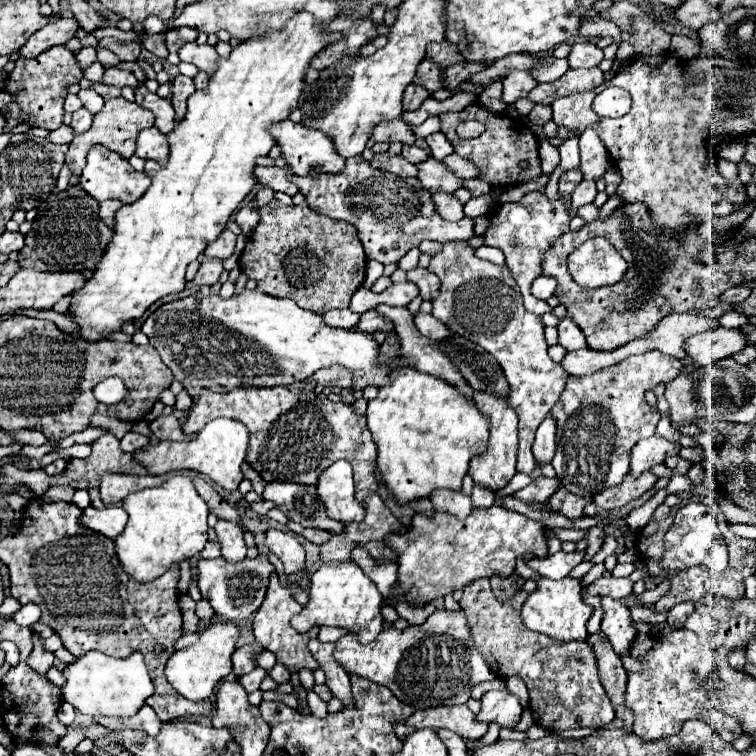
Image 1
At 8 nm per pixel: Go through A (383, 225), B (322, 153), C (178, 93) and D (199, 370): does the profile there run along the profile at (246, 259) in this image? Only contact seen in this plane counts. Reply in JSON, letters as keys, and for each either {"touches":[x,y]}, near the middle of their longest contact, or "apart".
{"A":{"touches":[342,220]},"B":"apart","C":"apart","D":{"touches":[288,298]}}

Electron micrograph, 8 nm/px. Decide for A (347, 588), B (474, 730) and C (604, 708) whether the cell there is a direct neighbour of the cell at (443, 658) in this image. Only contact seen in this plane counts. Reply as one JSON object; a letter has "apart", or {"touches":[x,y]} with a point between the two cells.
{"A":{"touches":[359,640]},"B":{"touches":[440,705]},"C":{"touches":[474,643]}}

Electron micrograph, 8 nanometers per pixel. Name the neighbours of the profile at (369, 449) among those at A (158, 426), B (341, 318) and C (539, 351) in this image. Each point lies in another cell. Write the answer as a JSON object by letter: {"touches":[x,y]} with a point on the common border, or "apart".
{"A":{"touches":[183,431]},"B":"apart","C":"apart"}

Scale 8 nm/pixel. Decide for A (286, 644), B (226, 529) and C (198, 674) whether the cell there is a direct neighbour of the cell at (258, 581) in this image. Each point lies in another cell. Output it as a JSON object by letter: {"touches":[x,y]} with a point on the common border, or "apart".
{"A":{"touches":[266,592]},"B":{"touches":[232,561]},"C":{"touches":[228,620]}}

